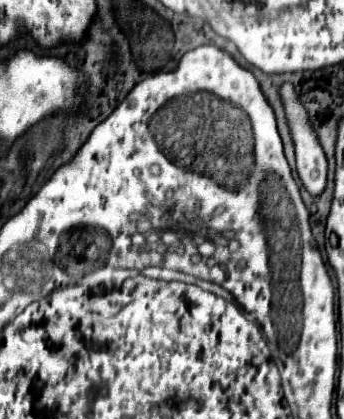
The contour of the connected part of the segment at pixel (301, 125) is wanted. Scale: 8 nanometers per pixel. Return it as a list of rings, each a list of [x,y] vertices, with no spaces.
[[[285,83],[281,87],[281,97],[285,103],[287,119],[291,125],[291,137],[295,143],[297,153],[297,173],[301,177],[303,187],[313,195],[319,197],[325,191],[327,185],[327,159],[325,153],[317,141],[313,123],[295,93],[295,87],[291,83]]]

